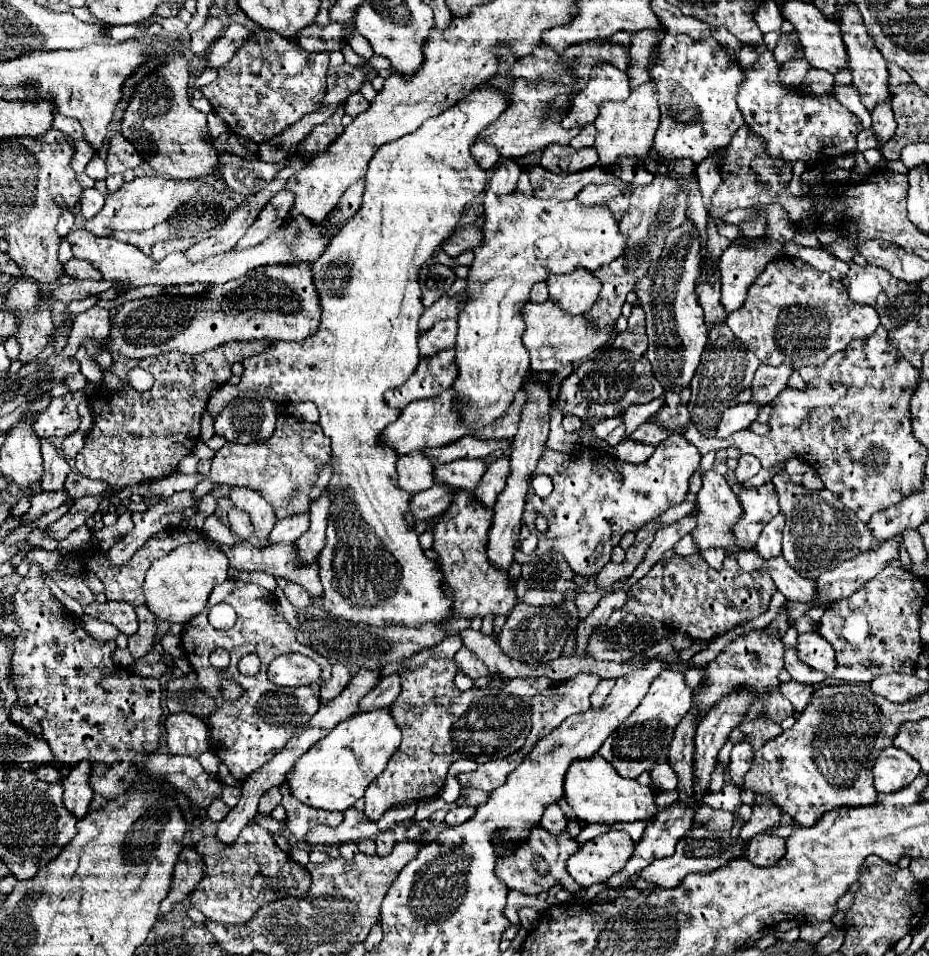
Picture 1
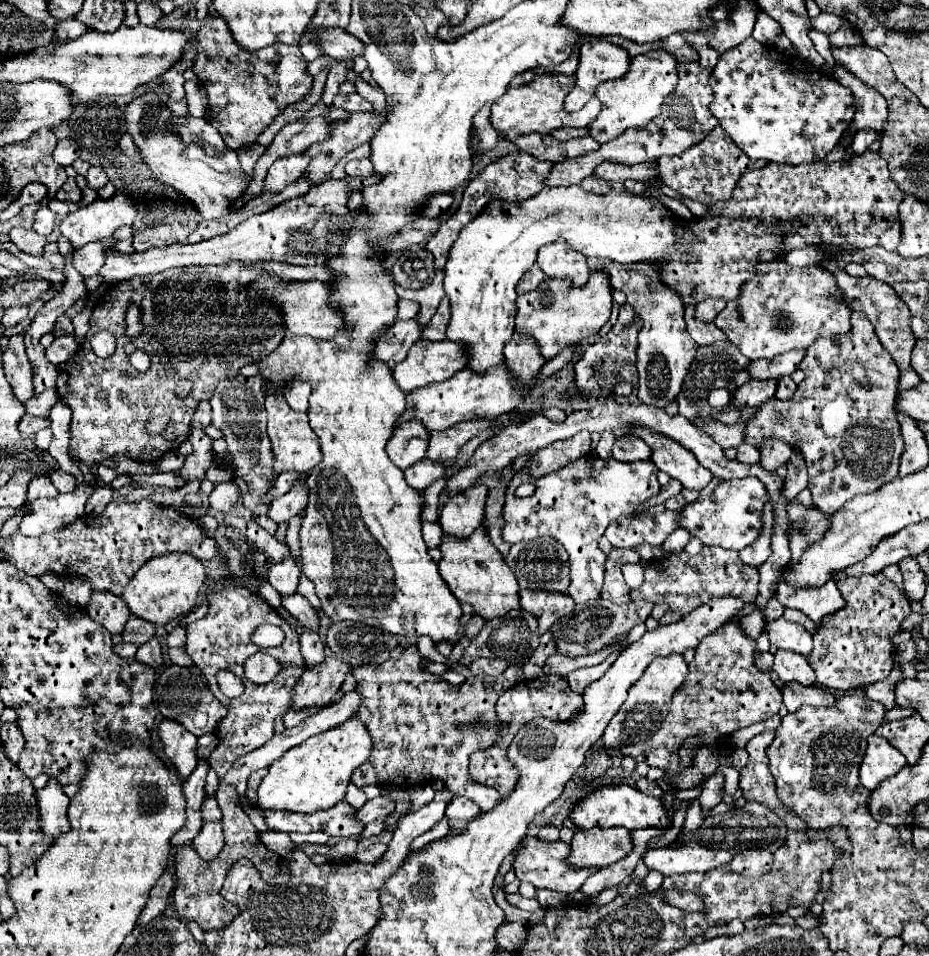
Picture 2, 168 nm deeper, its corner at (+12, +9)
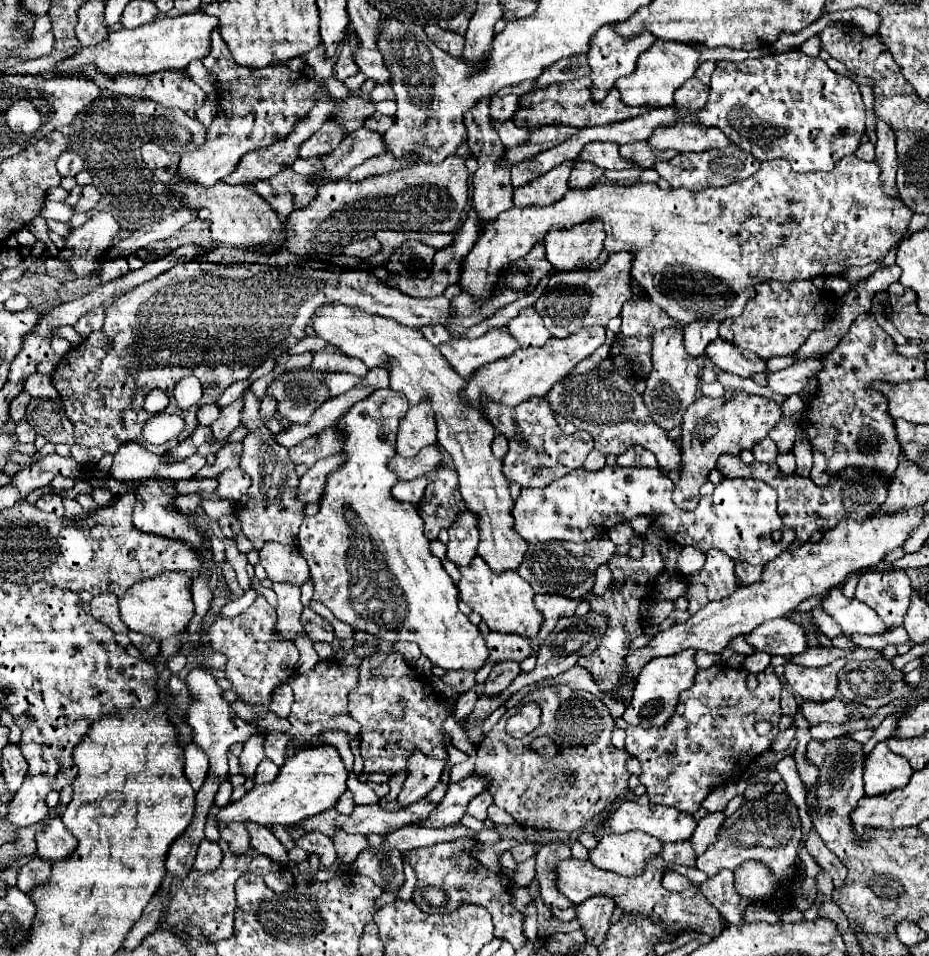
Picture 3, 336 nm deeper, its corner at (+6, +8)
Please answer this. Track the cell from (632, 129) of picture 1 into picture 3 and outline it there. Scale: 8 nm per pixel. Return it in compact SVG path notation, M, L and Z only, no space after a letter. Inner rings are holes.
M656 41L648 51L644 51L644 55L640 55L636 71L616 81L616 89L622 101L630 101L632 107L670 107L674 103L674 91L698 69L698 57L700 53L686 43Z

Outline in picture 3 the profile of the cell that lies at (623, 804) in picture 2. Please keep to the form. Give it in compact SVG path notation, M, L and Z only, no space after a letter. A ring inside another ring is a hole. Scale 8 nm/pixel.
M634 801L622 803L604 821L604 825L608 825L608 829L612 829L614 833L644 831L658 837L662 843L686 841L696 829L696 821L692 819L692 815L676 811L674 807L656 807L654 803L638 805Z

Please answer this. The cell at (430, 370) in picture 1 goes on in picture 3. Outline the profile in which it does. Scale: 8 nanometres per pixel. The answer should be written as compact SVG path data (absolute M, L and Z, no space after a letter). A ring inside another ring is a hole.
M496 327L478 339L452 339L438 349L452 369L462 379L468 379L476 367L512 355L518 349L518 343L512 339L506 327Z

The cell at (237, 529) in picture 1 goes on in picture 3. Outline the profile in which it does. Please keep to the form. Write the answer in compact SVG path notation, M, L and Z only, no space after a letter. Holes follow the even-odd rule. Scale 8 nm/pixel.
M228 469L222 471L218 477L218 497L228 501L238 501L250 487L250 479L242 469Z

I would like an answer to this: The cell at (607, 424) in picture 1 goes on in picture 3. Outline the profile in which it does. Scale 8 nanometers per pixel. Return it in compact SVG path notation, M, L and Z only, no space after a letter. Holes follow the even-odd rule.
M546 397L530 399L520 403L520 407L504 407L500 403L486 401L484 411L490 423L498 433L506 435L510 441L510 451L504 457L504 475L510 481L520 483L522 487L546 487L554 479L568 475L570 471L582 467L592 447L592 437L586 431L576 431L574 435L564 435L558 429L554 411L550 411ZM542 467L540 475L534 475L534 469Z

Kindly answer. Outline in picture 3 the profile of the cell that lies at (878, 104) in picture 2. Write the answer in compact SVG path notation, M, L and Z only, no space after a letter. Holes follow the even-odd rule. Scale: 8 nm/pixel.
M876 117L876 163L882 167L882 181L884 191L890 195L898 195L894 179L896 179L896 167L898 167L898 155L896 155L896 135L888 123Z

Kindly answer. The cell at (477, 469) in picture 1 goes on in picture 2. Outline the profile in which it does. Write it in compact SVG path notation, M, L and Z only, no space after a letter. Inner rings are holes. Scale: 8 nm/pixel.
M422 460L422 462L416 462L414 466L404 470L404 480L408 486L412 486L414 490L420 492L420 490L428 488L434 480L438 480L444 472L446 472L446 468L442 464L434 466L432 462Z

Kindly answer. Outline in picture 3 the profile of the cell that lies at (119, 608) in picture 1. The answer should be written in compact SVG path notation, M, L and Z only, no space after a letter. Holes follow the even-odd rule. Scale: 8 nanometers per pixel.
M104 593L92 599L92 617L108 625L114 633L128 633L128 627L124 627L118 615L118 597L112 593Z

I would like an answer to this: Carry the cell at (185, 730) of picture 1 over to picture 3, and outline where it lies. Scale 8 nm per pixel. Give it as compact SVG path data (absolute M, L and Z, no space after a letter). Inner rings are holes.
M188 743L184 747L184 775L188 777L194 791L200 789L208 773L208 757L196 743Z

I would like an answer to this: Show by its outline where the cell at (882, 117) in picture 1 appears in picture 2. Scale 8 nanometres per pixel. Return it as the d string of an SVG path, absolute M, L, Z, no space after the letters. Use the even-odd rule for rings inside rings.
M860 130L856 136L854 136L854 142L852 142L852 150L854 154L864 154L866 148L878 138L878 134L874 134L872 130Z

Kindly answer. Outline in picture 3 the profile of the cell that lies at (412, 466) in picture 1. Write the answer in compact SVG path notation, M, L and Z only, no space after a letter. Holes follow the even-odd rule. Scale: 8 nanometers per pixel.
M424 401L408 409L398 427L396 453L400 457L414 457L426 445L436 443L436 423L430 403Z

